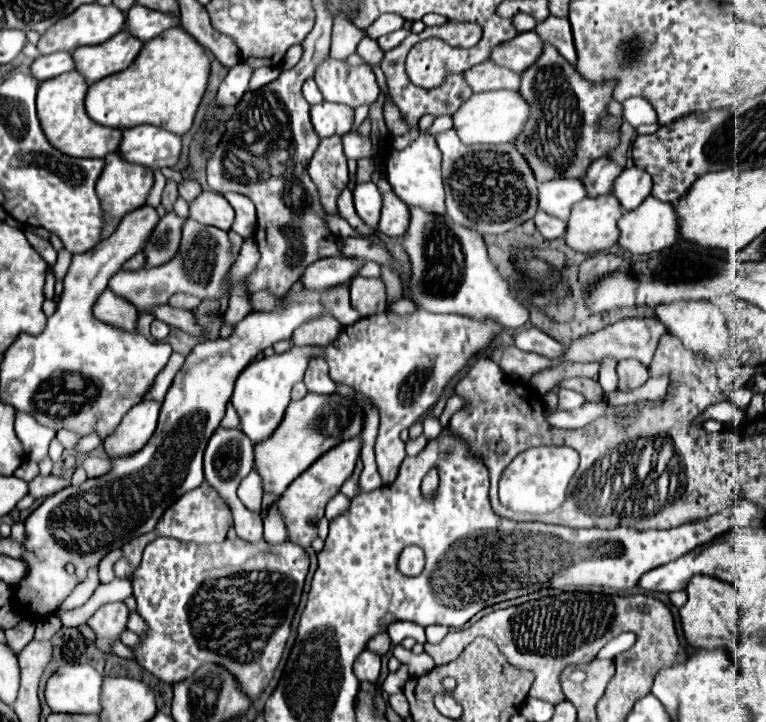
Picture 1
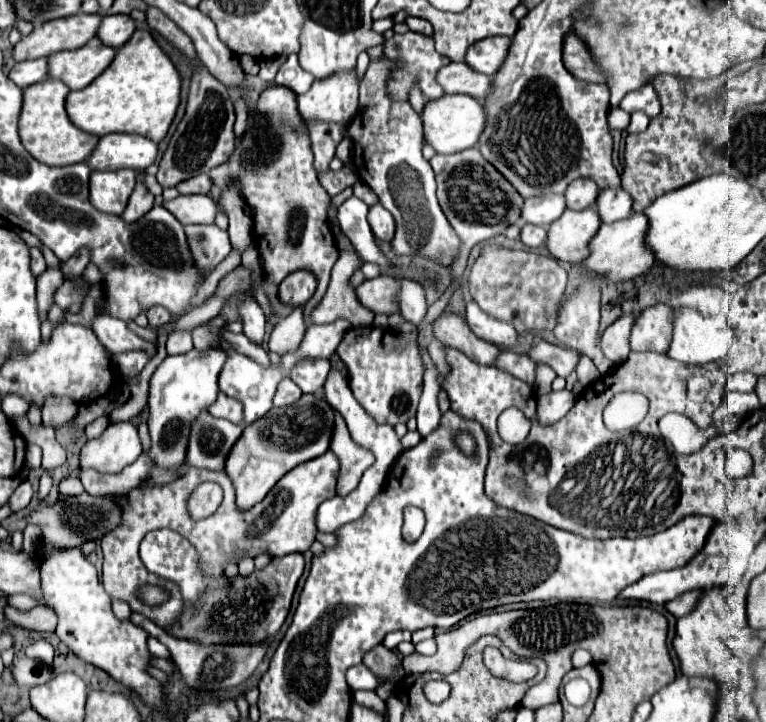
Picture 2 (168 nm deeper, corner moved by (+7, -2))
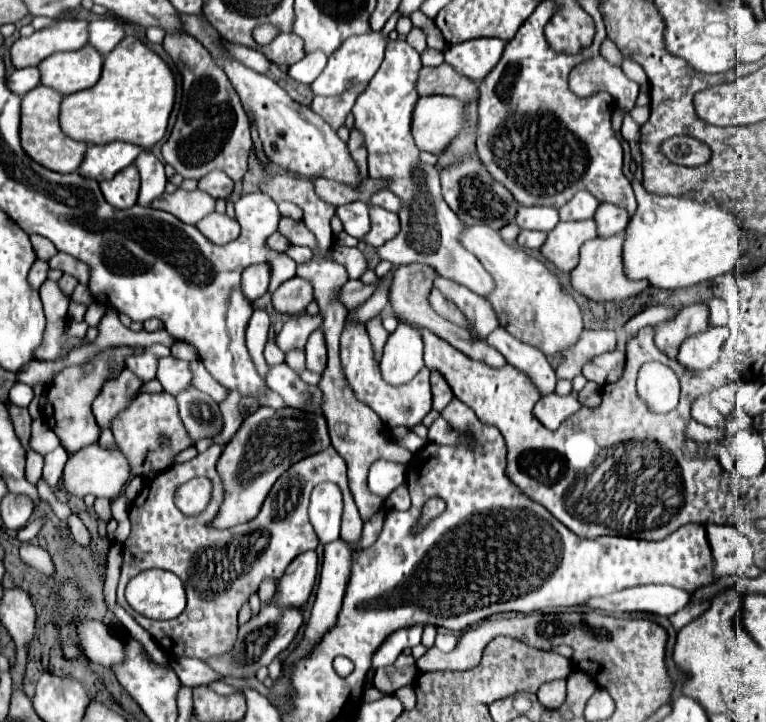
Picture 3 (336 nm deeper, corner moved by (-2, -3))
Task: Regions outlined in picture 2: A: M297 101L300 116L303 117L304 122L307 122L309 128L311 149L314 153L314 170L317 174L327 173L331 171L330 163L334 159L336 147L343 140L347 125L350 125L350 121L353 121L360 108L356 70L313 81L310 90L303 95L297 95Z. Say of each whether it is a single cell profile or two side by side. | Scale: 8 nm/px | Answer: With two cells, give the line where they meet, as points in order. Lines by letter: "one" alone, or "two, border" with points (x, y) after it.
A: two, border (307, 122), (334, 122), (340, 124), (345, 129)

